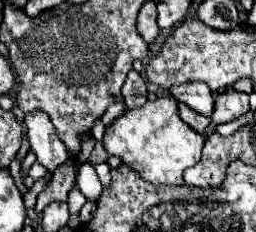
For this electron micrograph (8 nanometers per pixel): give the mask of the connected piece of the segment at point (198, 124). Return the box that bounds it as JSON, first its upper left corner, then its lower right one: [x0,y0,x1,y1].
[179,102,209,134]

